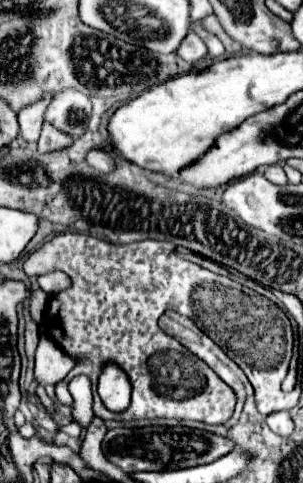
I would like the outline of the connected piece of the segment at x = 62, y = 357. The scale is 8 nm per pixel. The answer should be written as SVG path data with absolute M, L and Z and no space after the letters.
M43 336L35 354L35 378L38 382L38 397L50 416L55 413L55 405L45 393L45 384L57 384L57 380L63 380L71 368L73 358L51 338Z

